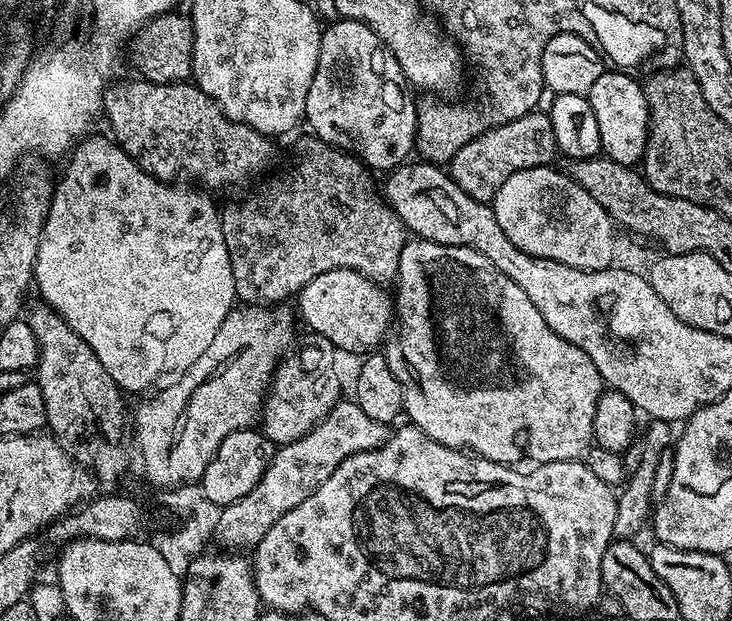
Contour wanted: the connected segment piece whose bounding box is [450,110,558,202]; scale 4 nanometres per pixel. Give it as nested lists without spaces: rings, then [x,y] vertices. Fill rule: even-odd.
[[[537,110],[522,118],[487,128],[478,138],[466,142],[466,146],[462,146],[462,150],[458,150],[450,162],[450,175],[455,184],[470,194],[470,198],[490,202],[510,174],[551,165],[555,161],[552,159],[557,159],[557,156],[556,139],[548,113]]]

